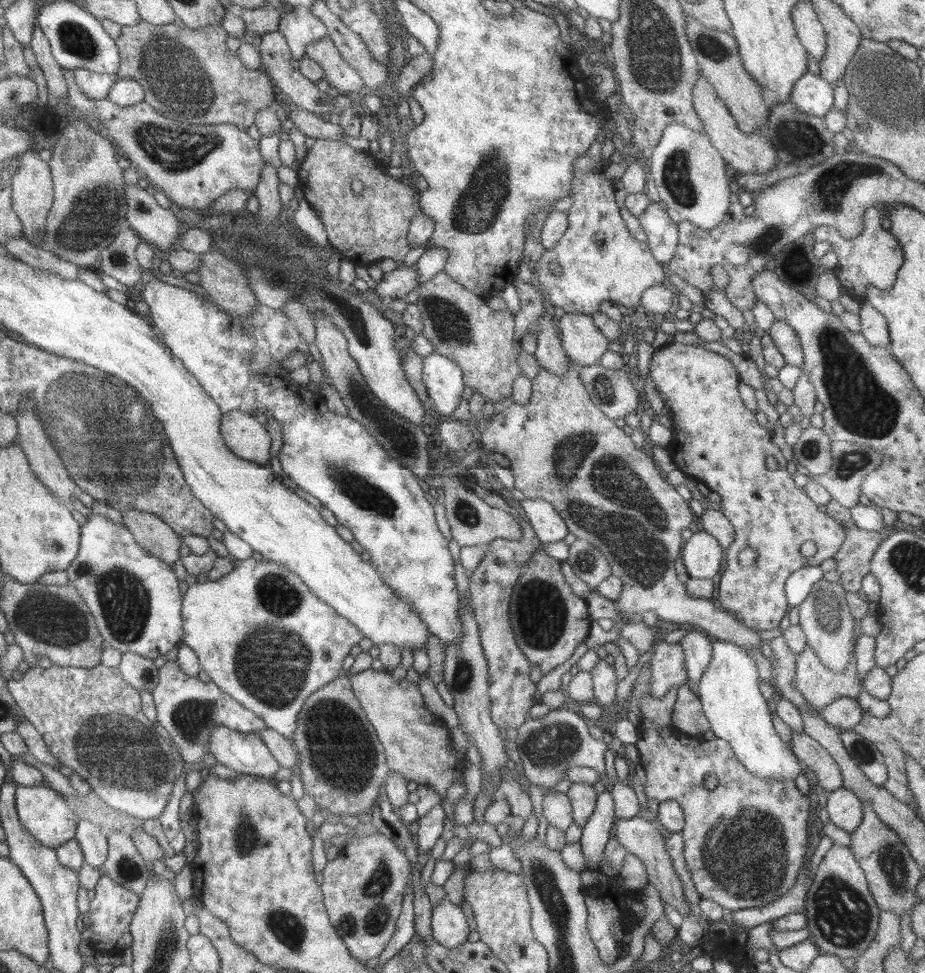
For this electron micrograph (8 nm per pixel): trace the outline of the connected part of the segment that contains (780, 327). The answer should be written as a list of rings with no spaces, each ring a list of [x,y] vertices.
[[[776,319],[769,328],[768,334],[782,353],[785,362],[802,368],[804,353],[795,330],[786,321]]]

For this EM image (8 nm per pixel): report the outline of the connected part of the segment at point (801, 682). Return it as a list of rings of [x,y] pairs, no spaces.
[[[806,645],[797,655],[795,671],[797,689],[815,710],[822,710],[844,696],[857,699],[860,691],[864,689],[854,654],[844,672],[834,672],[826,668],[810,646]]]

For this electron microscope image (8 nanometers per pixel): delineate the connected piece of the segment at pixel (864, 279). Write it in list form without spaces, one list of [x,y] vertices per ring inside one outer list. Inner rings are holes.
[[[873,205],[865,210],[862,224],[862,232],[854,238],[844,238],[833,227],[816,227],[813,231],[813,238],[818,242],[830,242],[834,247],[834,252],[838,257],[839,263],[832,270],[839,278],[841,285],[847,292],[852,292],[860,296],[860,301],[866,301],[866,290],[871,287],[875,290],[890,290],[895,283],[897,272],[904,262],[903,250],[899,242],[888,230],[882,228],[882,220],[885,213]]]

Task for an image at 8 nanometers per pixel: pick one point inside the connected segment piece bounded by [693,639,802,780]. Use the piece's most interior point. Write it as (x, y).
(728, 690)

